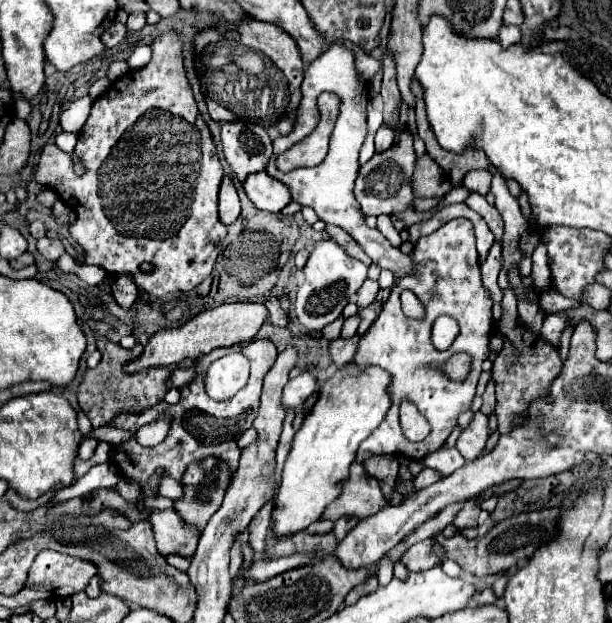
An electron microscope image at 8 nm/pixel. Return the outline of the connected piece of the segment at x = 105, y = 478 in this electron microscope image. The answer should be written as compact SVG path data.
M107 461L107 463L95 465L93 469L89 469L89 473L85 473L81 479L77 479L77 483L73 483L73 487L57 489L50 502L55 506L67 499L87 495L99 487L115 487L119 479L121 479L119 469L111 461Z

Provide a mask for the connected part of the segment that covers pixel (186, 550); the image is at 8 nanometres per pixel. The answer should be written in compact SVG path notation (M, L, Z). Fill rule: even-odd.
M175 509L155 511L151 517L157 551L165 557L177 555L183 559L191 559L197 549L199 531L197 527L189 527Z

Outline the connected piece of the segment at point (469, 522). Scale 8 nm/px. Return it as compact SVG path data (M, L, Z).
M469 499L469 501L463 505L463 509L457 513L453 525L457 525L459 531L463 531L463 529L473 529L473 527L477 525L479 511L481 511L481 509L475 505L475 501Z

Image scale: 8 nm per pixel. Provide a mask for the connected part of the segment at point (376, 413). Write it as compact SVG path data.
M355 361L339 367L337 373L323 383L321 397L295 433L293 447L285 461L283 483L273 511L273 531L277 535L303 531L317 521L323 509L339 495L337 483L347 479L359 443L381 425L391 407L389 383L391 377L385 369L373 365L361 367Z

